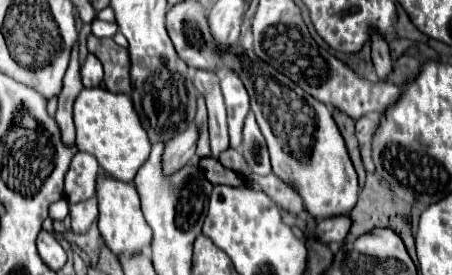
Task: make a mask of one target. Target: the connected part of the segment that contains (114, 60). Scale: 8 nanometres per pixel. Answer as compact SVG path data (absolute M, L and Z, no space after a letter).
M88 35L88 51L104 65L104 83L112 93L130 95L132 85L128 81L128 51L116 45L112 39L100 39Z

